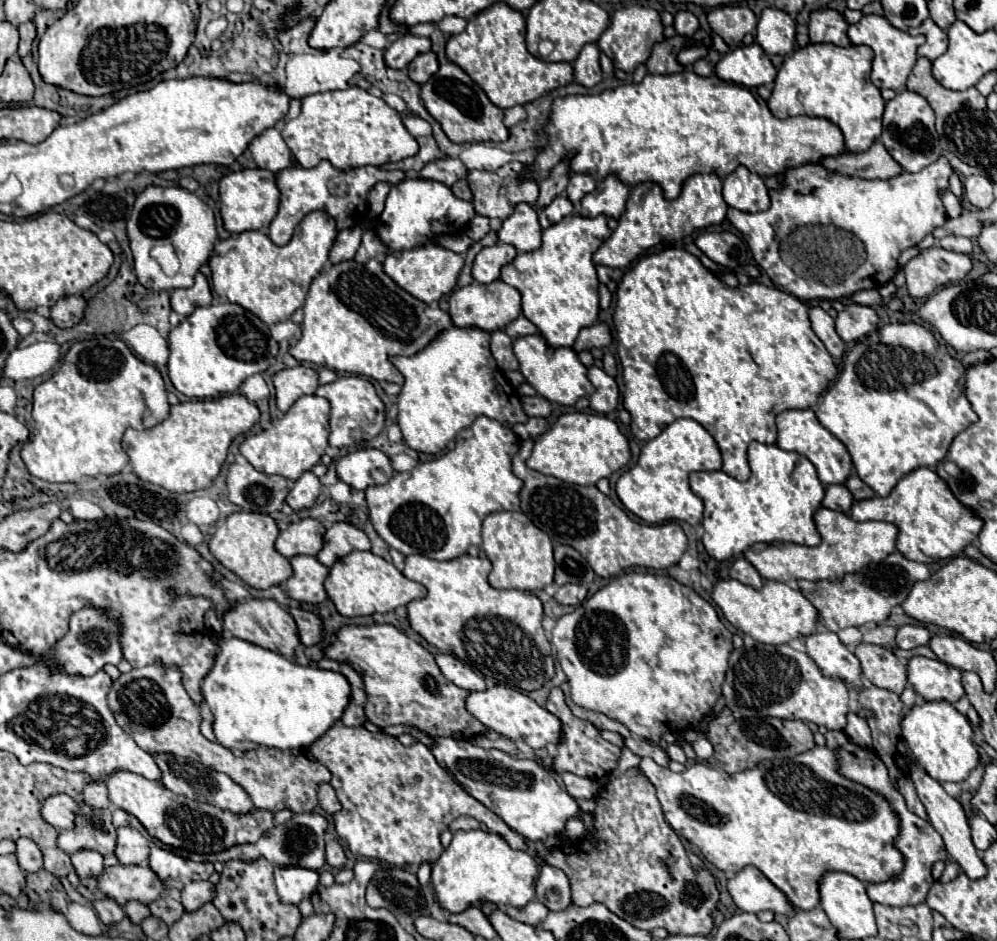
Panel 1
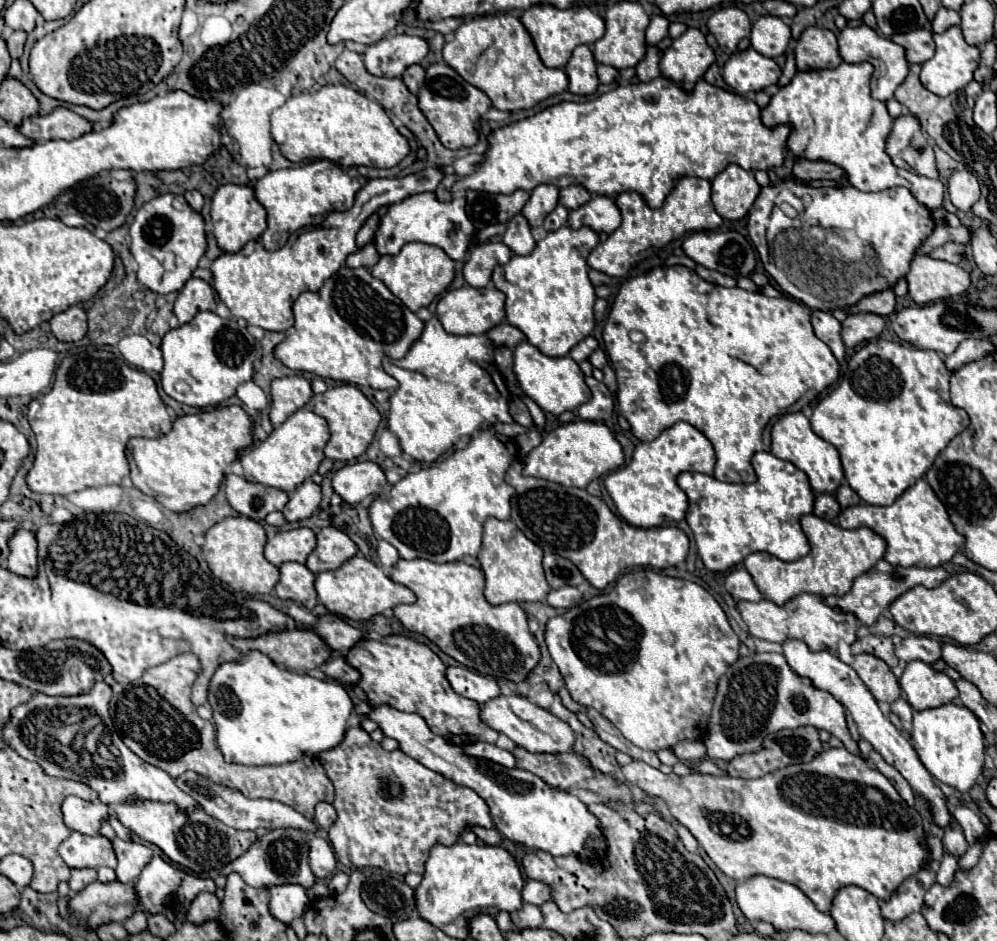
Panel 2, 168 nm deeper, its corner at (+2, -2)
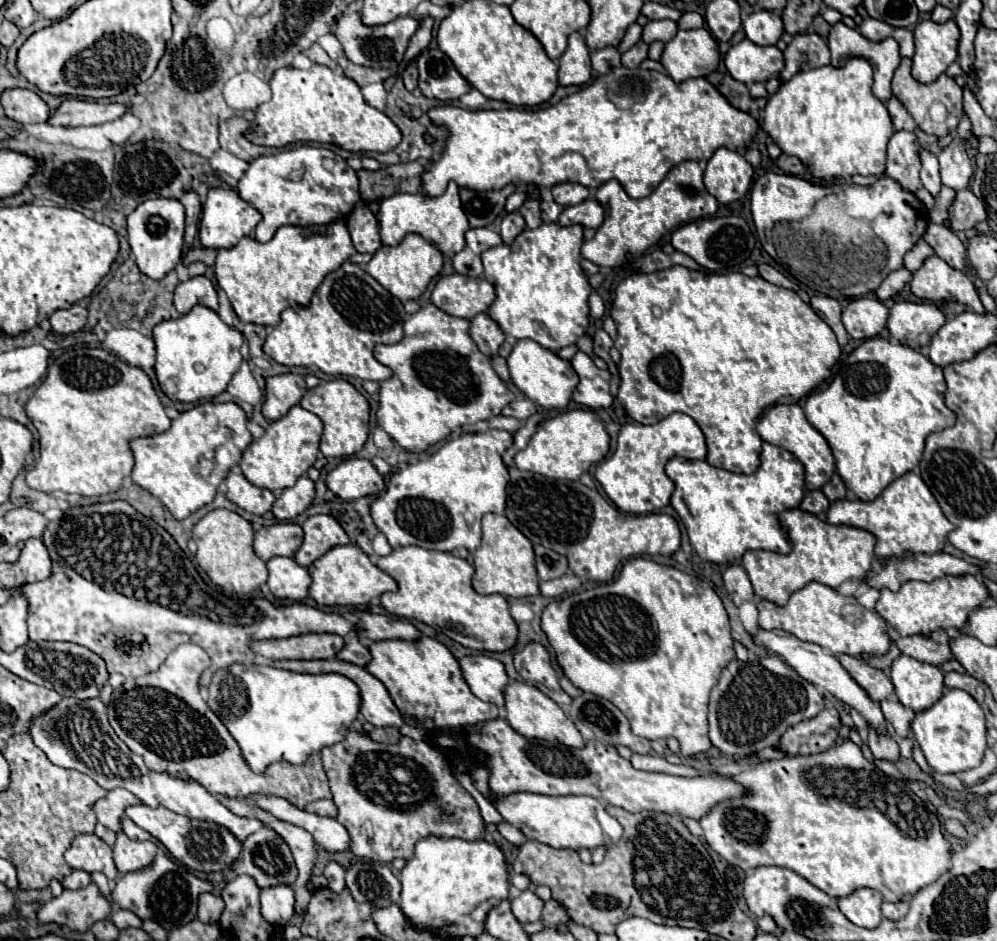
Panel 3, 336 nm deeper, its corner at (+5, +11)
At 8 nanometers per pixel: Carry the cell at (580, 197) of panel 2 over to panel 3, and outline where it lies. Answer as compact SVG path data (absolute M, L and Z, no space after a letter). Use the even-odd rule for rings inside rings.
M562 182L562 184L556 184L552 186L552 196L556 198L556 202L560 202L562 206L572 206L572 204L578 204L582 200L588 198L588 188L582 186L582 184L576 184L576 182Z

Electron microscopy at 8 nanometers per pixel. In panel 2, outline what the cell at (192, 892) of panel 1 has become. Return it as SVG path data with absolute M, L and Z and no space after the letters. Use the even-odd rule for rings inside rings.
M201 893L195 897L195 901L189 907L187 919L195 925L199 923L207 923L207 919L219 919L219 911L221 911L221 903L213 893Z

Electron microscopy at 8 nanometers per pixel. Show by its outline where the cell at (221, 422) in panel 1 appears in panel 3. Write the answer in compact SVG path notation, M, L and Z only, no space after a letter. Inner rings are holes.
M202 402L182 412L172 420L172 426L166 432L134 438L130 442L134 452L132 480L158 496L174 518L184 520L214 500L218 484L226 478L230 468L238 464L242 452L252 442L246 422L246 412L234 402Z

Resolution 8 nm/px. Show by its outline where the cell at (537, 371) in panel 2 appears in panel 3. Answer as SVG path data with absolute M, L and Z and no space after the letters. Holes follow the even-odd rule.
M522 338L514 344L514 350L508 356L508 368L510 368L510 378L512 382L538 406L546 410L556 410L556 408L566 408L574 388L578 386L576 372L572 370L570 360L560 358L552 350L546 350L538 342L532 342L530 338Z

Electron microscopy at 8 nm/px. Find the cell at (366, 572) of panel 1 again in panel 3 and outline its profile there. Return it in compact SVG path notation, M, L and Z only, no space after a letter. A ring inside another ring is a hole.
M356 544L334 546L328 554L314 560L308 566L308 572L312 576L310 596L322 606L366 606L372 598L398 590L398 582L374 566L368 554L364 554Z

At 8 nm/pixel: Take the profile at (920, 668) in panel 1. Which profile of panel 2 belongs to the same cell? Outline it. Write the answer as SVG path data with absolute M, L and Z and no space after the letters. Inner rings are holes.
M919 661L907 663L903 675L899 677L899 687L905 693L907 703L917 711L941 707L957 701L959 697L953 681L945 673L939 673Z

